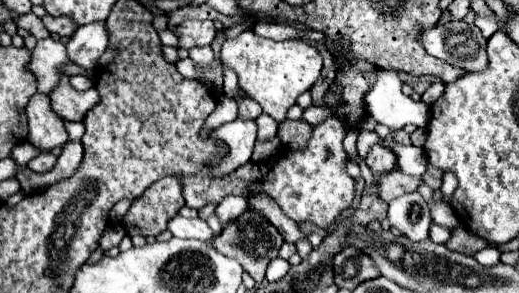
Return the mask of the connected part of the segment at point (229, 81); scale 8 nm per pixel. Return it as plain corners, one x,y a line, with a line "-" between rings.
223,65
223,71
224,71
224,87
223,87
224,94
229,98
234,99
235,92
239,87
238,78
234,71
232,71
232,69
230,69
229,67
226,67
225,65

